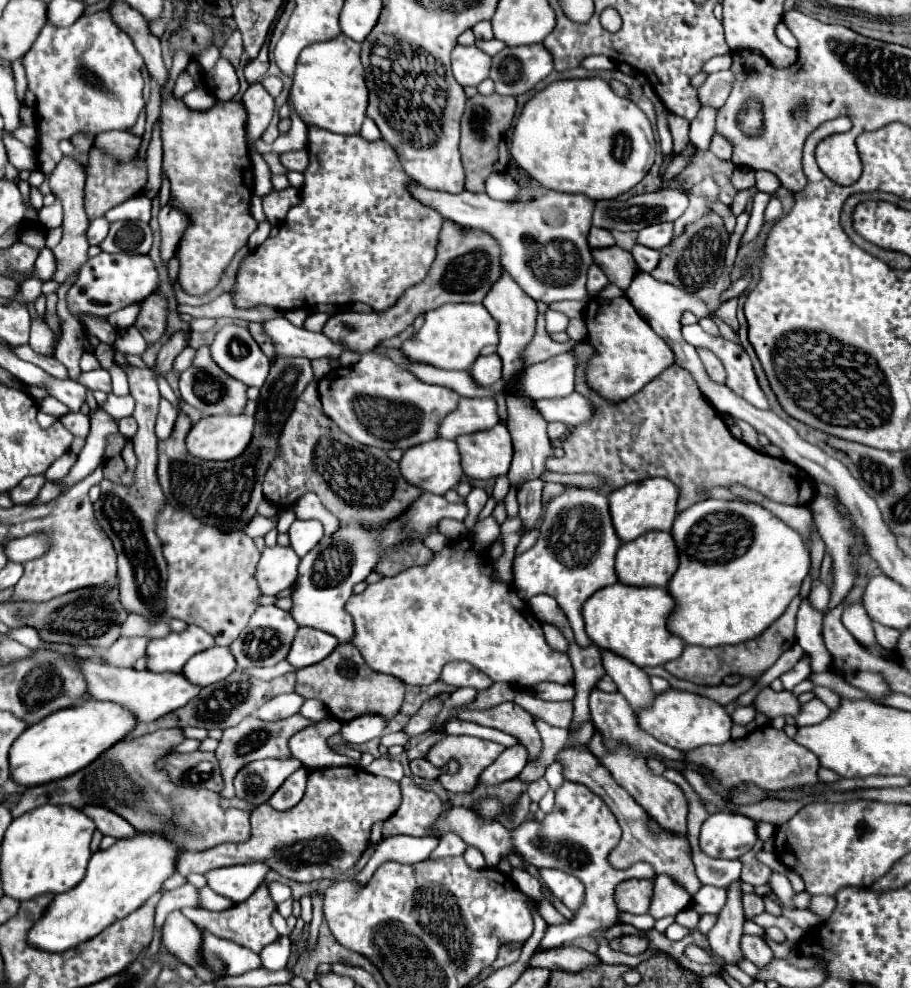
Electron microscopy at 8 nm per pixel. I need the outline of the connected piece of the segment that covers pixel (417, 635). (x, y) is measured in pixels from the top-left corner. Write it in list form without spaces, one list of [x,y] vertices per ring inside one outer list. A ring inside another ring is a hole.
[[[469,537],[451,541],[443,551],[435,553],[429,565],[409,567],[395,577],[385,577],[359,595],[351,595],[345,611],[353,617],[355,633],[351,645],[359,649],[365,663],[381,673],[395,675],[407,685],[431,685],[437,681],[441,667],[449,661],[467,661],[493,681],[505,681],[513,687],[531,687],[539,681],[555,681],[571,685],[573,667],[567,655],[553,651],[543,637],[539,619],[529,611],[527,603],[517,597],[511,583],[495,579],[495,567],[489,561],[491,543],[475,543]]]

